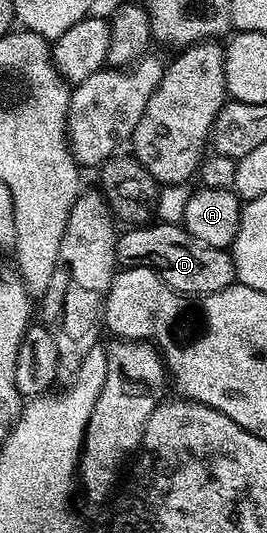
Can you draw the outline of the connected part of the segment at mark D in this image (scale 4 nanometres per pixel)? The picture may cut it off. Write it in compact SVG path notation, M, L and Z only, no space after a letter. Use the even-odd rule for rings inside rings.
M167 222L161 223L160 226L155 225L127 228L118 235L115 257L120 267L136 266L155 270L161 280L169 284L169 288L188 296L221 292L236 281L235 265L226 249L201 244L201 240L194 238L182 225L170 226Z

